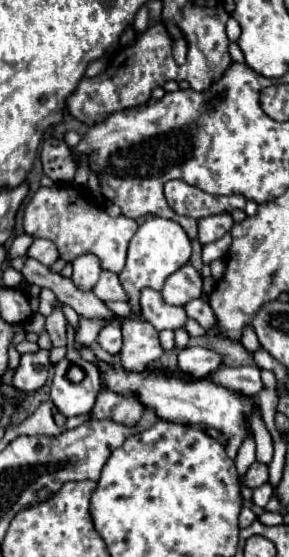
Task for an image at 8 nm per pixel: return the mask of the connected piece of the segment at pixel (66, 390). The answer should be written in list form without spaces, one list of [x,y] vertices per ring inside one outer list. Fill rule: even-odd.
[[[69,345],[67,357],[55,365],[55,377],[51,385],[51,401],[65,415],[87,415],[93,409],[95,397],[101,391],[101,377],[93,363],[81,359],[73,345]],[[71,365],[79,365],[85,371],[85,379],[81,383],[71,383],[67,379],[67,369]]]

